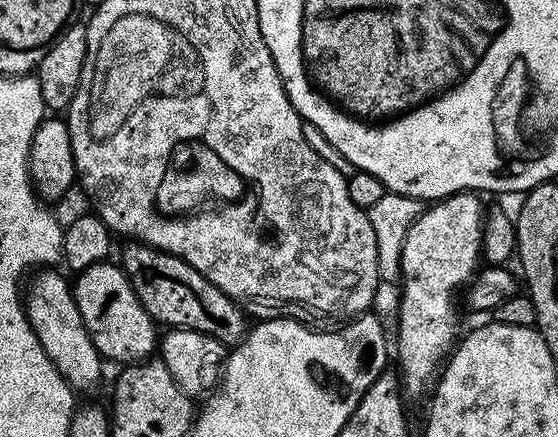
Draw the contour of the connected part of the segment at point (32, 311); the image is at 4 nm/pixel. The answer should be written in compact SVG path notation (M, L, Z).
M43 267L34 274L31 286L25 289L27 318L53 367L67 380L72 390L95 389L103 377L104 358L100 357L81 311L77 311L75 294L69 281L55 267Z

